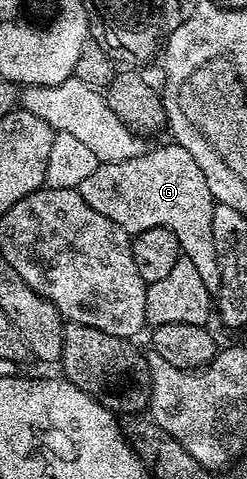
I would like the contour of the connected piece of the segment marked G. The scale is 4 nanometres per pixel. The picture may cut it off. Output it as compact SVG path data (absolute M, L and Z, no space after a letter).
M166 142L162 148L150 147L139 158L123 162L98 163L91 178L83 178L77 192L103 218L111 218L123 230L136 234L148 228L166 228L179 238L184 259L198 269L209 293L219 286L219 254L215 254L215 234L211 234L214 198L199 170L199 162L183 146Z

